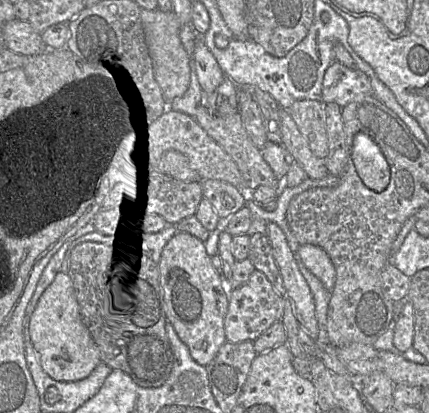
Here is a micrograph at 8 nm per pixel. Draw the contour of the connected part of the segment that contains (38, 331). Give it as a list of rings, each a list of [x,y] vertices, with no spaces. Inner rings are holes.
[[[59,271],[40,297],[31,317],[30,336],[40,365],[56,381],[83,380],[101,362],[99,350],[82,320],[74,286],[68,273]]]

